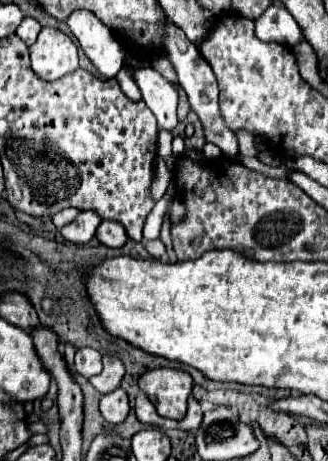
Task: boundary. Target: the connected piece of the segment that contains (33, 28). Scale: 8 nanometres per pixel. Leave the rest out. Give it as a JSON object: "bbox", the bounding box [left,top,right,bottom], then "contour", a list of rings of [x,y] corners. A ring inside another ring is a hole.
{"bbox":[16,18,42,46],"contour":[[[24,18],[22,20],[22,24],[18,26],[18,30],[16,30],[16,34],[28,44],[28,46],[32,46],[34,42],[36,42],[36,38],[38,38],[38,32],[42,30],[42,26],[34,20],[34,18]]]}

